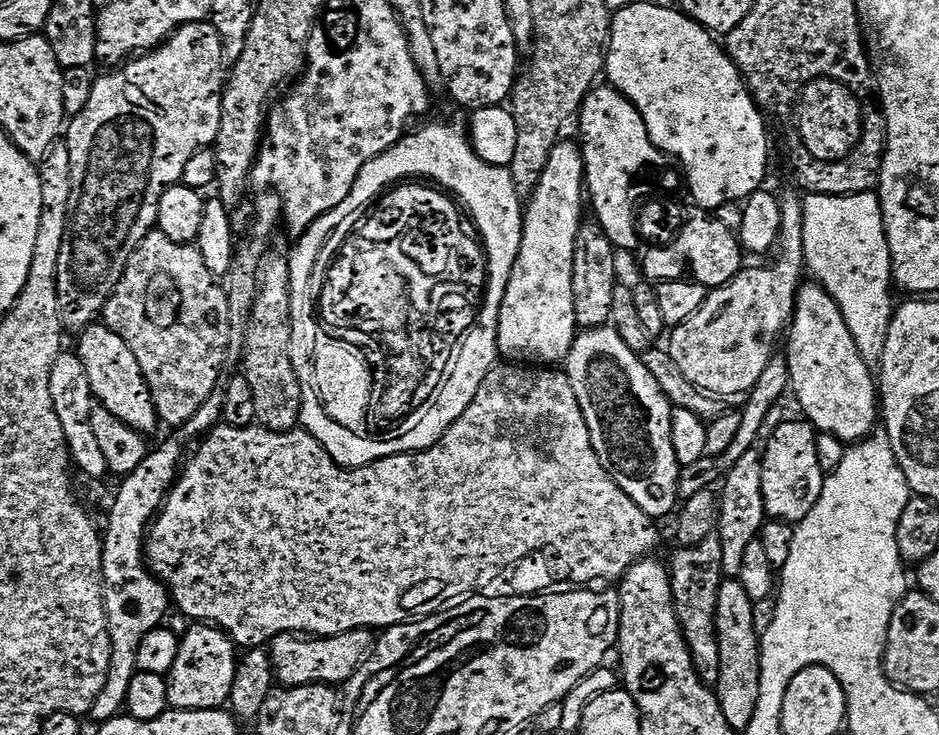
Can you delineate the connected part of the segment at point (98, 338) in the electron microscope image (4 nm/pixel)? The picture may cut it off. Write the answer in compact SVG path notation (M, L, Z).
M97 322L93 328L88 328L81 334L80 345L74 348L74 352L81 362L81 373L86 381L87 391L96 395L95 403L99 407L114 414L114 418L118 418L135 432L147 434L155 430L158 417L148 384L144 381L144 375L130 346L122 342L117 332Z

